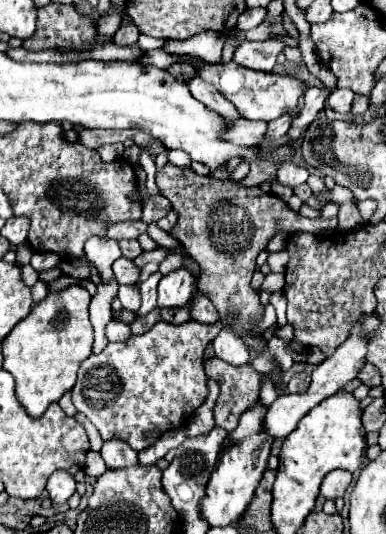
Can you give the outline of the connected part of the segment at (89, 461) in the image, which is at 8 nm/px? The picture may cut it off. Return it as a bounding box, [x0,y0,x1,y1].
[84,450,106,478]

